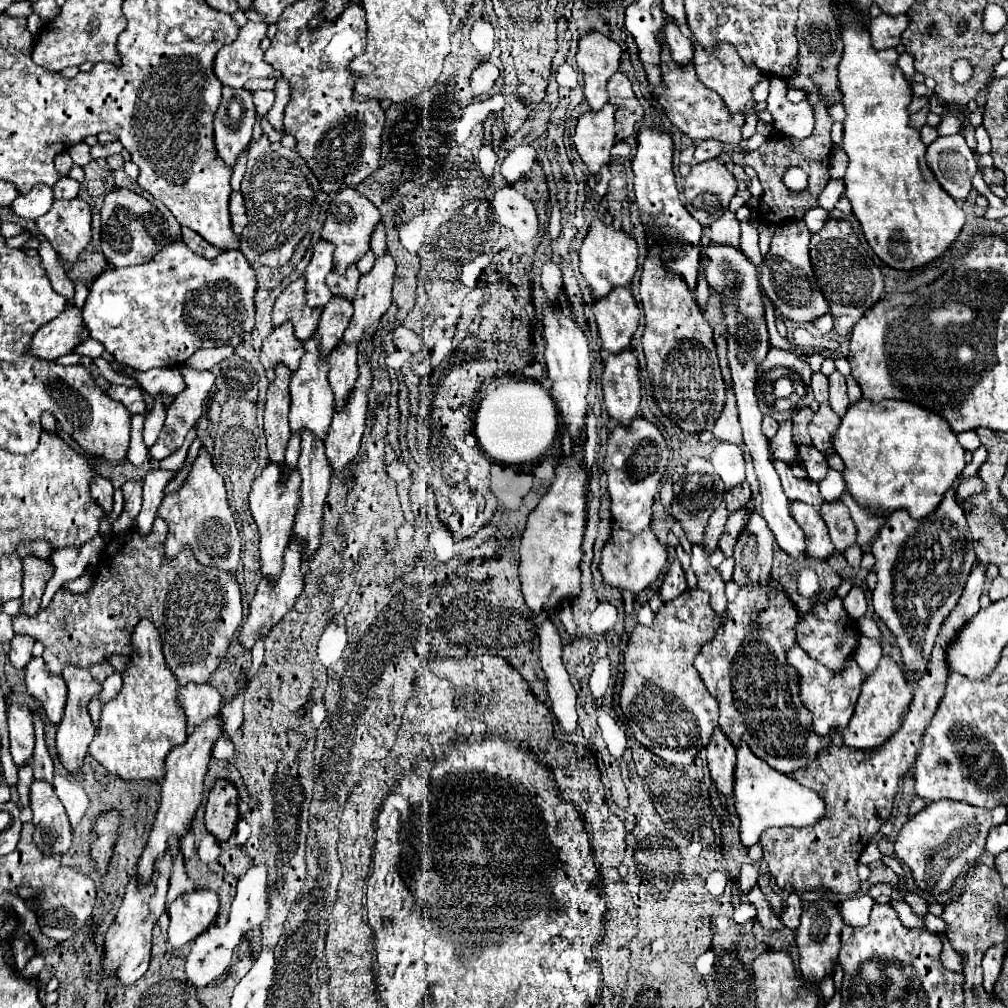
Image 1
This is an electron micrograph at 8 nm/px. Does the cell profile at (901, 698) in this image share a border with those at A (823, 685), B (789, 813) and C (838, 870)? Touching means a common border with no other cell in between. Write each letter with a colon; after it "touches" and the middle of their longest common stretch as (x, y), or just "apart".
A: touches (855, 704)
B: apart
C: touches (889, 737)

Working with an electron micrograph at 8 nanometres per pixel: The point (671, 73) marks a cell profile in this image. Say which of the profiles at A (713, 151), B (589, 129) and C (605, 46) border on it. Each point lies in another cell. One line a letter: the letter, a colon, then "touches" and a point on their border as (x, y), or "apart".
A: touches (710, 138)
B: apart
C: apart

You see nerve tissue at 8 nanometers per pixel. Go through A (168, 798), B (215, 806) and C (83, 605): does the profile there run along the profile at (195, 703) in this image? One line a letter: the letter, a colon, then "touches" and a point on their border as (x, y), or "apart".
A: touches (203, 720)
B: apart
C: touches (193, 682)

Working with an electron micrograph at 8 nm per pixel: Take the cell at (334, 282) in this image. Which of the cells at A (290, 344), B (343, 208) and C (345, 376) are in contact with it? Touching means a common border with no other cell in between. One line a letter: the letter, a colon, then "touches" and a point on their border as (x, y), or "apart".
A: apart
B: touches (346, 269)
C: apart

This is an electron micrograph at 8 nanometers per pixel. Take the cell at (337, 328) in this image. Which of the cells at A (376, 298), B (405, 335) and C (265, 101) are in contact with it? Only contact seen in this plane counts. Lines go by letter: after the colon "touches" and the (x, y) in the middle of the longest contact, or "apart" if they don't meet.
A: touches (349, 321)
B: apart
C: apart

